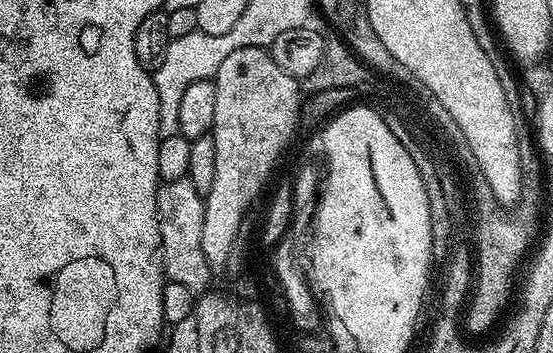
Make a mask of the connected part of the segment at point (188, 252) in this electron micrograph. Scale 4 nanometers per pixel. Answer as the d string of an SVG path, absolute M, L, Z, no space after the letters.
M189 179L160 183L157 190L157 222L161 234L159 255L163 258L163 275L167 280L181 282L190 292L202 294L212 287L213 269L201 250L201 229L205 223L204 196L197 194Z

